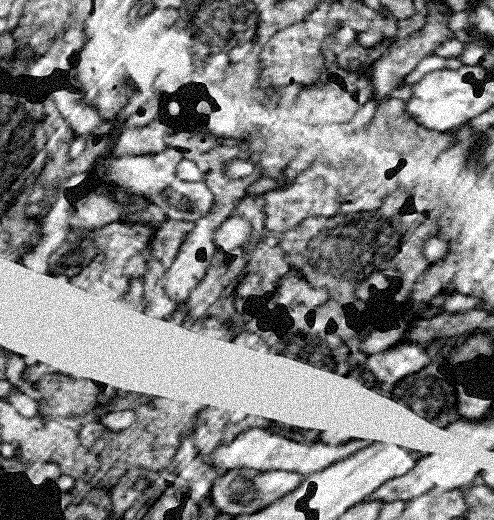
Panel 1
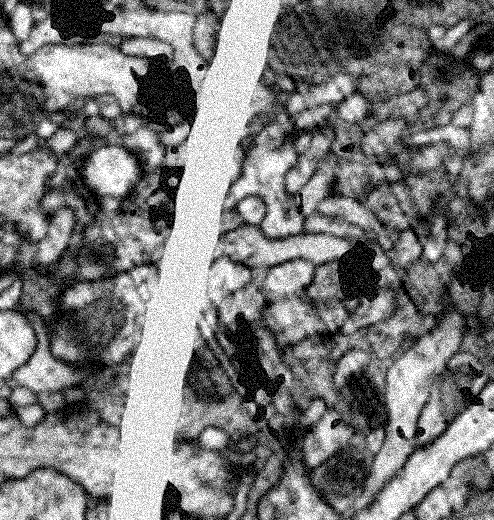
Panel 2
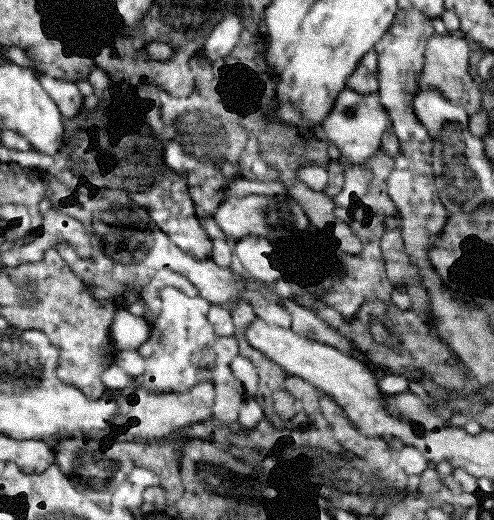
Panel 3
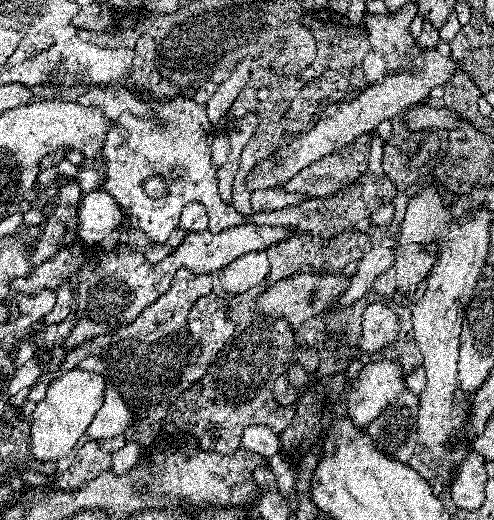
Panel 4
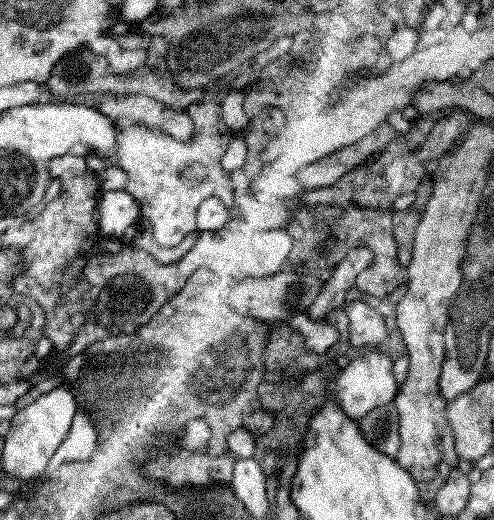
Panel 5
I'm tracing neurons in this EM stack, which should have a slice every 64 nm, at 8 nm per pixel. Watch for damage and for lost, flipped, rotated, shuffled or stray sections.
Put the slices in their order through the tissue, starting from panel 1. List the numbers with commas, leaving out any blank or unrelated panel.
1, 2, 4, 5, 3

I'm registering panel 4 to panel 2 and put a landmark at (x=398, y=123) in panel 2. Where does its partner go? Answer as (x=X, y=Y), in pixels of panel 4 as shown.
(x=310, y=95)

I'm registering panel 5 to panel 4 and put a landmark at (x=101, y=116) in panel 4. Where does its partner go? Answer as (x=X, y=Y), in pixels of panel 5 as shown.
(x=117, y=116)

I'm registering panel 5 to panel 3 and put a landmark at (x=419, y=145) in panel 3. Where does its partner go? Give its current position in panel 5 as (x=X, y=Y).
(x=433, y=354)

